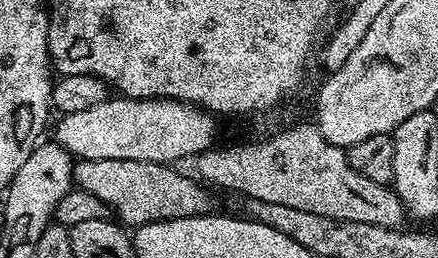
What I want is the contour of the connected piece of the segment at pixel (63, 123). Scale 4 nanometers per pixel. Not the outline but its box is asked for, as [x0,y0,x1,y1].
[54,98,218,165]

